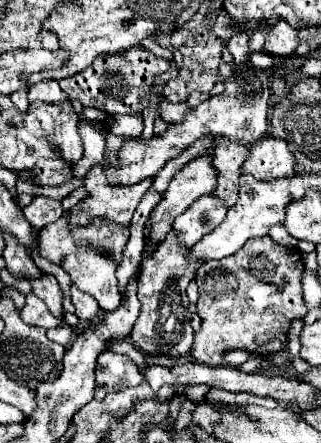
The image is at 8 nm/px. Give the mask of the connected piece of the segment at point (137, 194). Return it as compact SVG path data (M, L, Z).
M94 166L84 180L90 194L82 200L82 204L72 208L70 220L74 220L74 224L88 224L94 216L104 216L104 208L110 208L110 220L128 226L134 208L150 184L152 180L146 178L132 186L110 186L102 166Z

